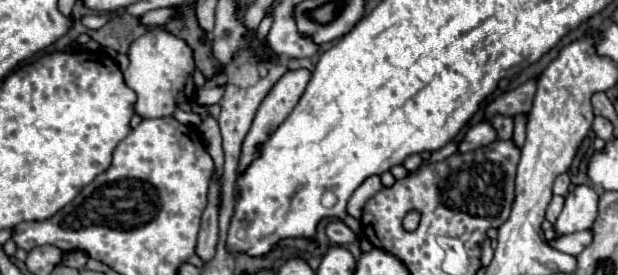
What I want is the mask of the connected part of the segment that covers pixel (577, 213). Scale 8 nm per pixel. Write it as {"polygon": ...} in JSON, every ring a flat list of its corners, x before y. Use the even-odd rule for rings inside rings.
{"polygon":[[578,185,572,193,566,195,566,205,556,219,556,233,576,233,590,229,598,213,598,195,588,185]]}

